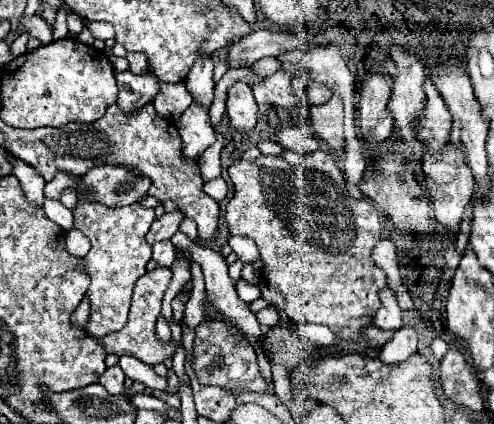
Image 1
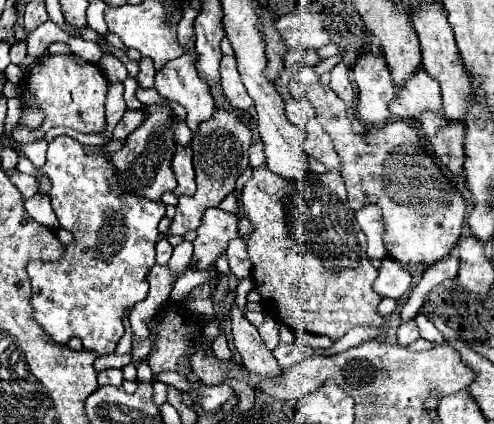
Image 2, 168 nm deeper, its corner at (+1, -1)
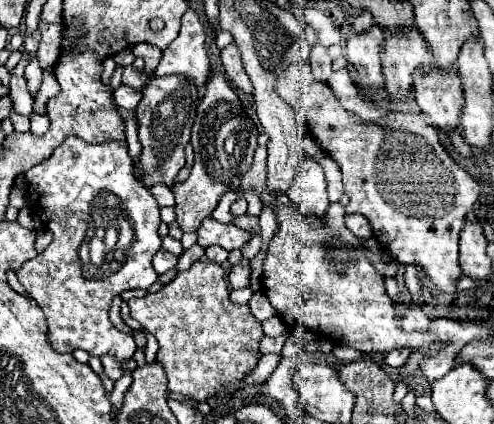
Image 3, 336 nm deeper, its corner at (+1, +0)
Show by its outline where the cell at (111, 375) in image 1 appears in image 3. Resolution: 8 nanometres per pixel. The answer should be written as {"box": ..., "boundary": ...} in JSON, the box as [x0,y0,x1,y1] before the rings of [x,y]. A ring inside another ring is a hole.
{"box":[101,355,123,381],"boundary":[[[105,355],[105,357],[101,357],[101,363],[103,363],[103,373],[111,379],[111,381],[117,381],[121,375],[123,375],[123,371],[121,371],[121,365],[111,357],[111,355]]]}

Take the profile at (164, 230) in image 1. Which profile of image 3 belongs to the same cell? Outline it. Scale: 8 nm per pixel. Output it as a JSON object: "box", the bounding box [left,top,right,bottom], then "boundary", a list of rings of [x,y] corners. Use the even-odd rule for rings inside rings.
{"box":[173,73,257,231],"boundary":[[[211,73],[205,85],[205,97],[197,107],[197,117],[191,129],[191,143],[195,149],[195,161],[191,175],[181,185],[173,185],[173,193],[177,199],[175,213],[177,223],[183,231],[197,231],[201,221],[209,217],[219,199],[227,191],[239,191],[243,175],[249,171],[253,161],[253,151],[257,147],[257,127],[243,111],[243,105],[235,93],[235,89],[219,75]]]}

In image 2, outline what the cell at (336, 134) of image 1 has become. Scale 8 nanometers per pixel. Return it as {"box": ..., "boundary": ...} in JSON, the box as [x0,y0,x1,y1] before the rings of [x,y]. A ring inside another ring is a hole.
{"box":[289,66,467,264],"boundary":[[[303,66],[293,74],[289,90],[295,100],[309,100],[317,108],[319,122],[343,160],[341,176],[347,186],[351,210],[357,212],[367,204],[381,208],[381,222],[385,226],[383,242],[389,256],[405,264],[435,264],[447,258],[465,224],[467,200],[457,188],[451,188],[427,152],[423,136],[407,122],[389,122],[365,134],[353,132],[343,100],[319,82],[319,74],[315,74],[311,66]]]}

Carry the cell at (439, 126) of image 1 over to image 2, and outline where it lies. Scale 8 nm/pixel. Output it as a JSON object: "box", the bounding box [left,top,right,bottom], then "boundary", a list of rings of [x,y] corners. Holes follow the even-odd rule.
{"box":[391,66,441,120],"boundary":[[[423,66],[397,90],[397,98],[391,114],[399,120],[419,118],[425,110],[441,110],[441,92],[437,80],[433,80]]]}

